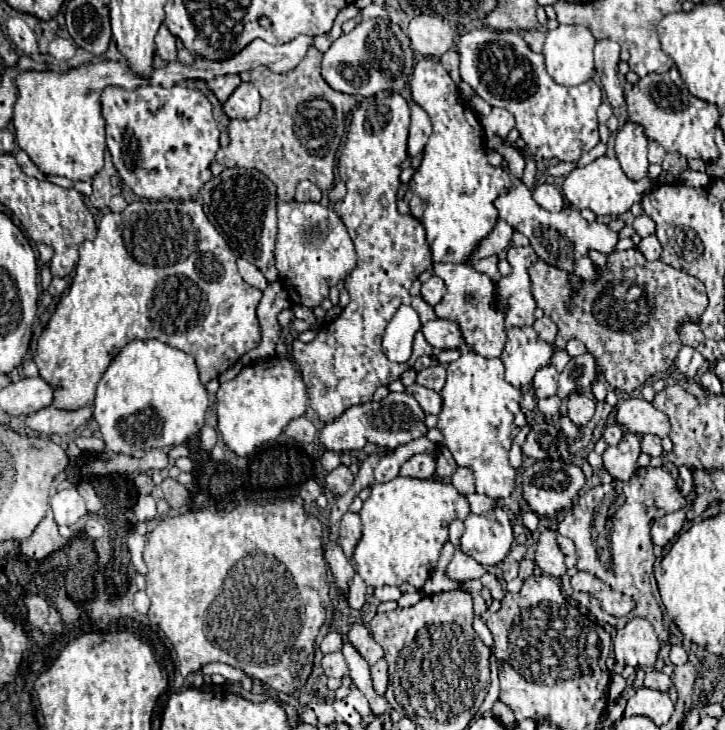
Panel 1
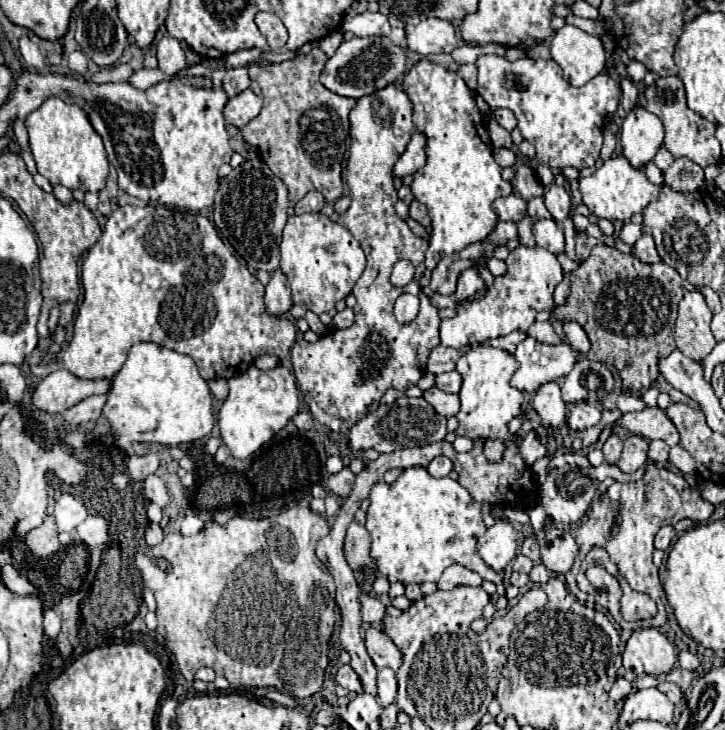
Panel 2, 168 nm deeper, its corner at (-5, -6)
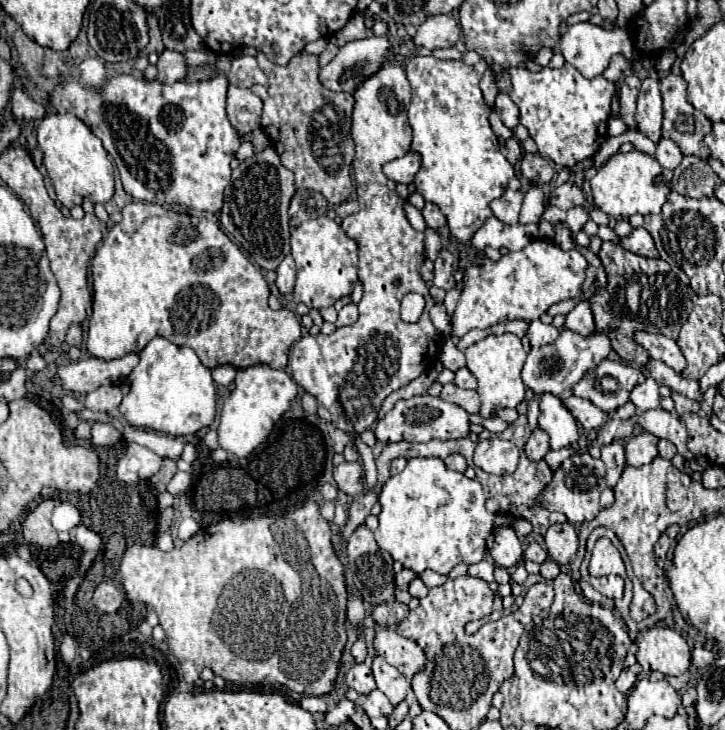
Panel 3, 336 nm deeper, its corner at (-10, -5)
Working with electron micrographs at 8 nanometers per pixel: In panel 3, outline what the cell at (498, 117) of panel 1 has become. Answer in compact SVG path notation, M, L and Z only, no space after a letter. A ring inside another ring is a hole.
M499 93L497 95L497 99L495 99L495 113L501 117L503 125L507 125L509 129L515 129L515 125L519 123L519 109L509 99L507 93Z

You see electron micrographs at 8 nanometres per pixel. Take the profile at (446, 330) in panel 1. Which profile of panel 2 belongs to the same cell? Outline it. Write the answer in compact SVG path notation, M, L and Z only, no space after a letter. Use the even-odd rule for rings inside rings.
M518 246L506 258L506 274L496 276L494 284L478 298L478 300L464 300L456 306L456 316L442 320L440 324L440 342L452 348L466 348L474 342L484 342L490 338L506 336L514 330L526 332L534 322L540 310L552 310L554 300L552 292L562 282L562 266L558 264L556 256L540 246Z

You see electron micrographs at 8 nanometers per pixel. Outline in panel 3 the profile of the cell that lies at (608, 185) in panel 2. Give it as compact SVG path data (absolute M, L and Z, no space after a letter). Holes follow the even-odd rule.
M615 153L609 157L609 161L597 171L597 175L591 179L591 193L593 201L599 209L603 209L611 217L631 217L635 213L649 215L659 213L663 203L667 201L667 193L671 191L671 177L673 171L659 167L657 159L641 153Z

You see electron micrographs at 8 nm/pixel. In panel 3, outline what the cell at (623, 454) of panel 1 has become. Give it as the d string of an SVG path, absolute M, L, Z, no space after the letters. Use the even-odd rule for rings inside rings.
M639 433L625 441L625 457L627 465L643 467L649 465L657 457L657 443L659 439L651 433Z

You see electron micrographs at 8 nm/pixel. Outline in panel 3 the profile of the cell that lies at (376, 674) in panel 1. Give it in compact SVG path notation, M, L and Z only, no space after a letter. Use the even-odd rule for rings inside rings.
M379 655L373 659L371 669L373 669L373 677L377 681L377 689L383 691L393 705L401 703L405 699L407 691L411 689L409 679L403 677L393 665L383 661L383 657L379 657Z

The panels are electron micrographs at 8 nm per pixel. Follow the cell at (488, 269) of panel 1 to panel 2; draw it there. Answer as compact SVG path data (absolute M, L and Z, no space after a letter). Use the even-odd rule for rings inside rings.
M472 266L468 270L464 270L460 276L458 276L458 286L454 290L454 294L450 296L454 302L460 302L460 300L466 300L470 296L474 296L480 288L484 286L484 280L480 278L480 268L478 266Z

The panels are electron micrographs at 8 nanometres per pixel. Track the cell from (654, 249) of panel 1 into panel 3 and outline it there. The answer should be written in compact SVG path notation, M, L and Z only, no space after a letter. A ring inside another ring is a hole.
M637 227L629 237L621 239L621 245L627 251L637 253L637 255L643 255L643 257L659 257L659 253L655 249L655 243L653 243L653 237L643 227Z

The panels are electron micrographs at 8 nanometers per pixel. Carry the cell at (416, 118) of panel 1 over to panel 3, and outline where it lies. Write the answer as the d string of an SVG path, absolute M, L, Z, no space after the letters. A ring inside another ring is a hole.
M409 151L407 155L403 155L403 157L395 159L395 161L389 161L389 163L383 167L383 171L385 171L385 175L387 175L391 181L409 185L409 183L413 181L415 173L419 171L419 167L421 167L421 155Z

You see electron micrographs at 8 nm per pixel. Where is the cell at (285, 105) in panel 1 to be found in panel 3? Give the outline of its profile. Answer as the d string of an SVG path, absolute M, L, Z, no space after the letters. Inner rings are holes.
M257 53L261 71L269 77L269 99L265 101L261 127L269 135L281 163L295 173L299 191L319 191L329 205L339 205L351 195L351 161L355 145L351 139L353 95L335 93L319 83L319 57L295 55L287 65L269 61Z

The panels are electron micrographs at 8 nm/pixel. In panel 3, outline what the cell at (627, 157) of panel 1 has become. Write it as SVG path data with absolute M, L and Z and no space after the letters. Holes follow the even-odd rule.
M645 79L637 99L637 113L635 113L637 129L653 143L661 139L661 125L663 125L663 111L661 111L661 95L659 83L655 79Z

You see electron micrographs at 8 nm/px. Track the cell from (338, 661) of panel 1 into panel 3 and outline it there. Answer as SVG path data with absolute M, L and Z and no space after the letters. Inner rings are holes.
M367 663L353 665L347 671L347 685L361 695L369 695L377 687L377 683L373 679L373 673L371 673L371 667Z

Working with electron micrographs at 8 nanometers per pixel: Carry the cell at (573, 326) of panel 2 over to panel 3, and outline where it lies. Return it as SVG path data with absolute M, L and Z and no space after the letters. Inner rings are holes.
M581 301L579 305L575 305L575 309L573 309L573 311L569 311L569 313L567 313L565 329L575 331L575 333L579 333L579 335L583 335L583 337L587 337L587 335L591 335L591 333L595 331L589 301Z

